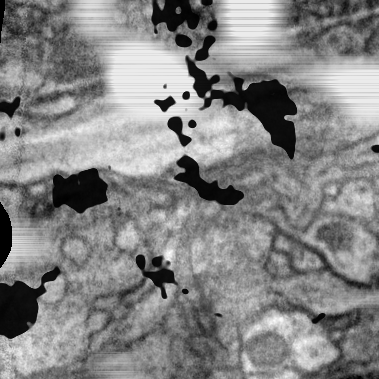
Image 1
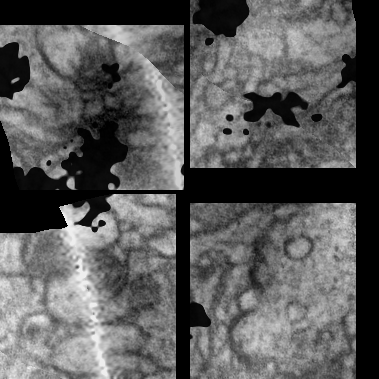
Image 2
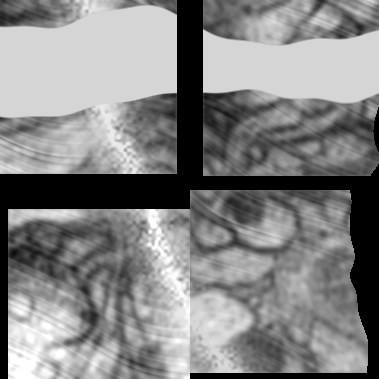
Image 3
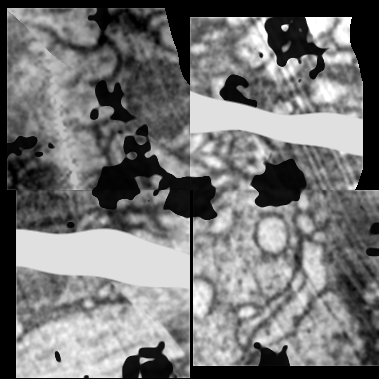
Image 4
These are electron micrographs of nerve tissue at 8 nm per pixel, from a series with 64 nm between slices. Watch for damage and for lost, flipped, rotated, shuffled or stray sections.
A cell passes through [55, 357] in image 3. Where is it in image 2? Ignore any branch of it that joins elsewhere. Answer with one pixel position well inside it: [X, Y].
[248, 297]

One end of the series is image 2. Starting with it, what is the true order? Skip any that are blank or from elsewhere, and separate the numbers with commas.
2, 3, 1, 4

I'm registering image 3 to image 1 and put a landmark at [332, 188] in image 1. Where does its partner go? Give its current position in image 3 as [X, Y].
[257, 151]

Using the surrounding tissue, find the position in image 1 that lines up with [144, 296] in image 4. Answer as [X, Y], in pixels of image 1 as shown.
[223, 119]

